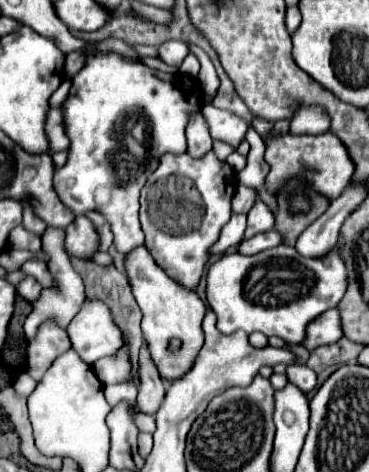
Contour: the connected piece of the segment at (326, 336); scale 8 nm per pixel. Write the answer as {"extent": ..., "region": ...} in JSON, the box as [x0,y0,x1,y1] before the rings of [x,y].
{"extent":[301,310,343,352],"region":[[[327,310],[307,326],[307,338],[303,340],[301,346],[305,346],[309,352],[315,350],[317,346],[323,344],[333,344],[343,336],[341,332],[341,322],[339,322],[339,312]]]}

